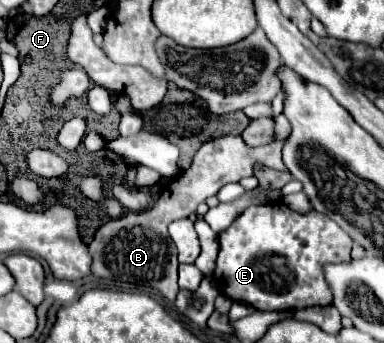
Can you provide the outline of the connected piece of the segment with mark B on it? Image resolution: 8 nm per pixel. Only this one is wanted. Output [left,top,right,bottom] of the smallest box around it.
[89,135,285,300]

